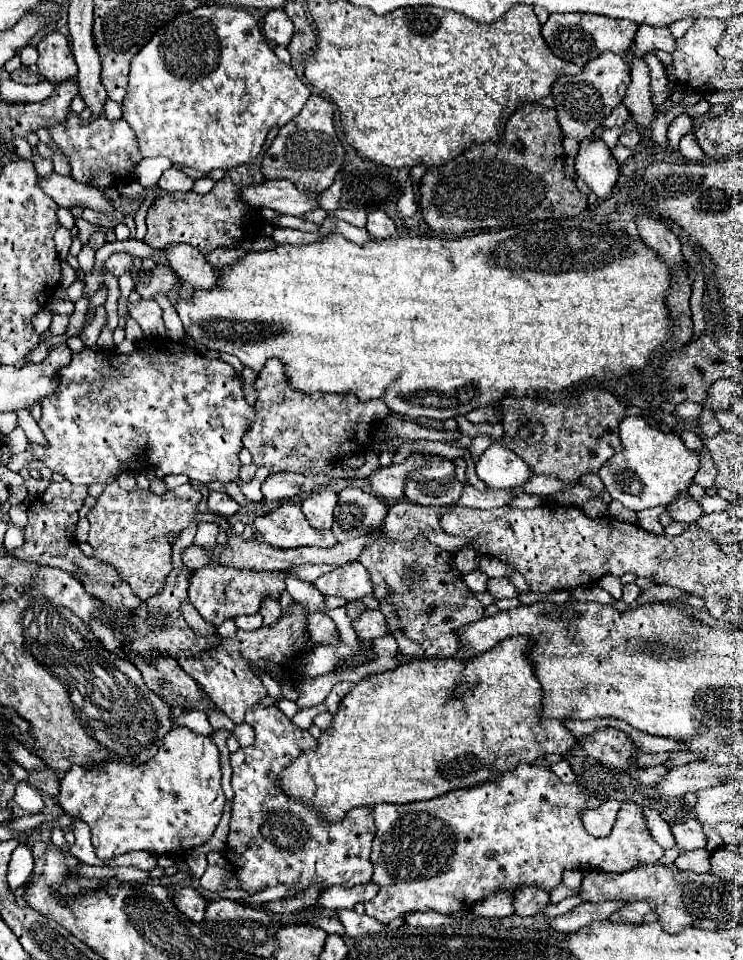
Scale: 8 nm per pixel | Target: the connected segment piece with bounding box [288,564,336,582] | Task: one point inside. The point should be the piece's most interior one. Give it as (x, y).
(308, 573)

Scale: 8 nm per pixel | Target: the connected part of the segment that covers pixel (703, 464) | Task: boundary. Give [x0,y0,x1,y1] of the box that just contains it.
[694,448,716,488]

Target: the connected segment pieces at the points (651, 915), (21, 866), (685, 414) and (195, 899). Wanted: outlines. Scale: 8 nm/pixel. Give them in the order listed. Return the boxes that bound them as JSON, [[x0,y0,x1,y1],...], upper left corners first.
[[610,902,656,924],[8,846,32,890],[675,402,703,419],[172,886,206,922]]

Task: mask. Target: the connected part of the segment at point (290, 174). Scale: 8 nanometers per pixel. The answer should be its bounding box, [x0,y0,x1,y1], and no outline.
[262,94,344,194]

